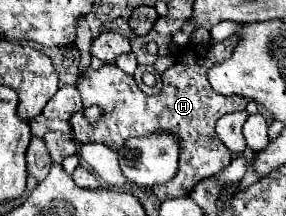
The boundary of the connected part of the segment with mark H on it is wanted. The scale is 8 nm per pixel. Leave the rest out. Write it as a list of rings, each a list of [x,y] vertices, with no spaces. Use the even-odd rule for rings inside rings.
[[[232,36],[220,44],[214,44],[214,46],[210,46],[210,44],[184,46],[184,50],[180,54],[182,58],[178,58],[174,62],[174,66],[162,74],[164,86],[158,96],[146,96],[138,88],[136,80],[130,74],[122,72],[118,66],[104,64],[98,70],[88,66],[86,72],[78,78],[76,88],[80,92],[84,108],[96,104],[104,110],[104,118],[92,126],[86,122],[82,112],[72,114],[70,126],[72,126],[74,140],[76,142],[100,142],[112,150],[120,150],[120,146],[124,146],[124,142],[132,136],[148,136],[148,134],[168,132],[178,138],[178,146],[180,146],[178,172],[166,184],[154,186],[152,192],[156,192],[156,196],[160,200],[188,196],[200,180],[220,172],[232,160],[230,150],[220,142],[214,126],[216,126],[218,118],[222,118],[228,112],[244,110],[248,102],[246,102],[246,98],[222,96],[222,94],[214,92],[208,82],[208,70],[214,64],[220,64],[226,58],[230,58],[236,42],[238,42],[238,38]]]

